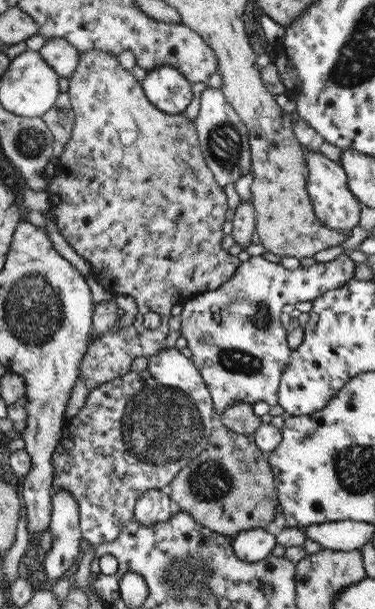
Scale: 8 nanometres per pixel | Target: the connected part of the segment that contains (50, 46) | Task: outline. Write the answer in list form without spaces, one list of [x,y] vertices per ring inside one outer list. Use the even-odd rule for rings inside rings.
[[[51,38],[45,41],[38,53],[55,71],[55,74],[66,79],[79,62],[77,49],[63,38]]]

